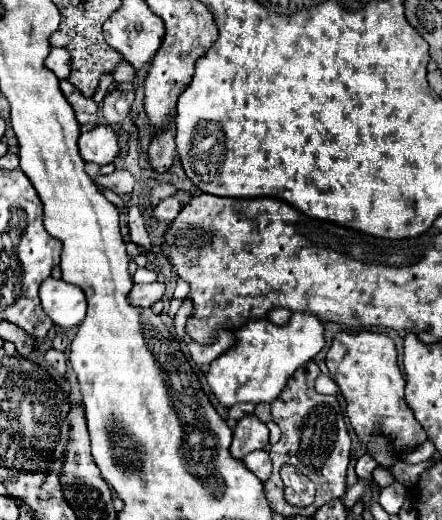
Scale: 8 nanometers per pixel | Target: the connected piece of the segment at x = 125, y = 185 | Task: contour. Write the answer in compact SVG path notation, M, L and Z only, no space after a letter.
M115 170L113 174L109 176L99 176L95 180L99 186L105 186L109 190L113 190L115 194L123 196L123 194L129 194L133 190L133 184L135 184L135 178L129 170Z

